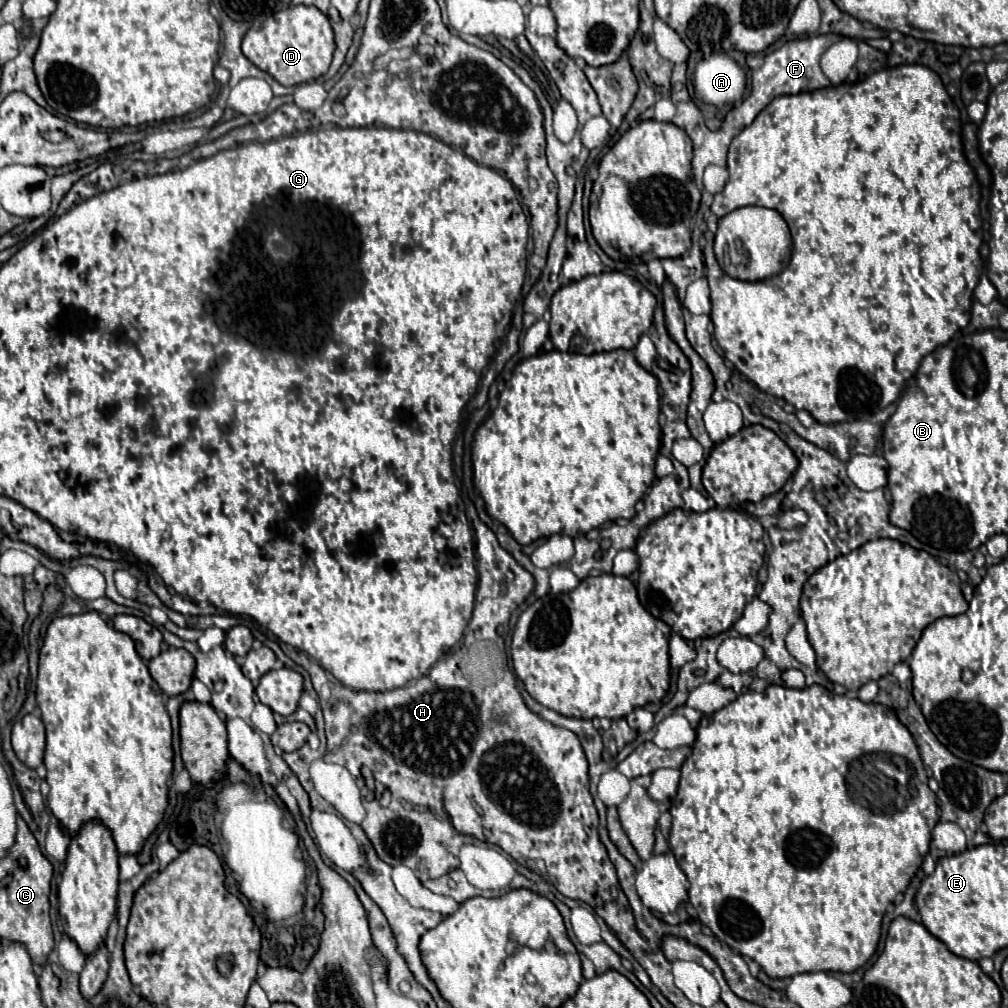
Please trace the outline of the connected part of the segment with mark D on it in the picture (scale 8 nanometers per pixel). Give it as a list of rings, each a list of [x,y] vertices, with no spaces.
[[[292,5],[268,17],[260,29],[250,29],[244,35],[244,55],[262,71],[270,73],[284,87],[302,85],[324,75],[332,63],[336,43],[328,17],[312,5]]]

